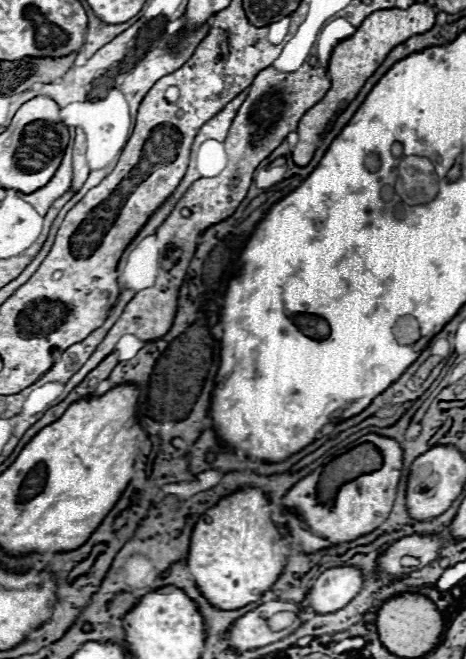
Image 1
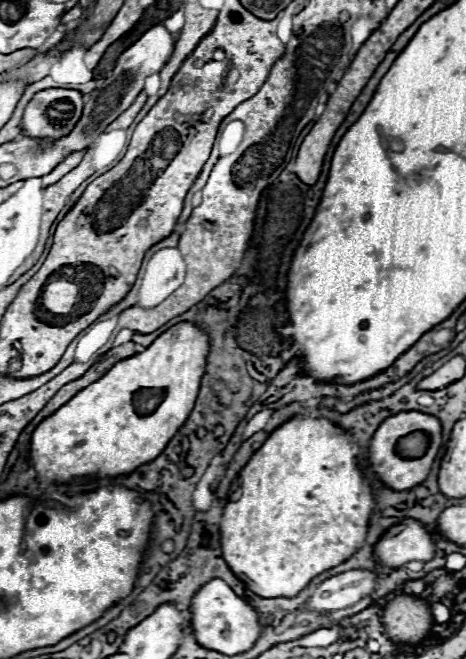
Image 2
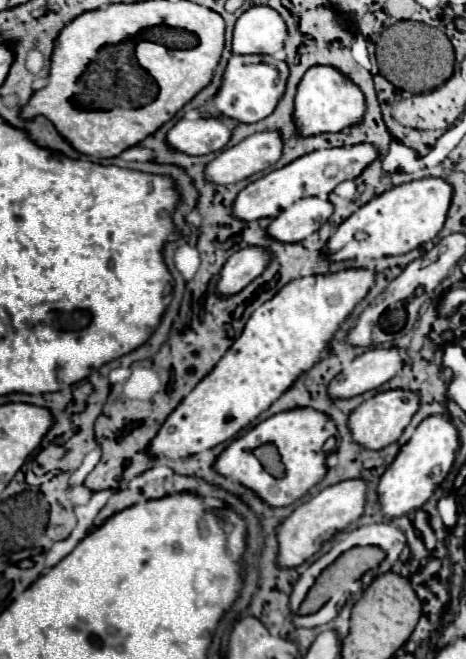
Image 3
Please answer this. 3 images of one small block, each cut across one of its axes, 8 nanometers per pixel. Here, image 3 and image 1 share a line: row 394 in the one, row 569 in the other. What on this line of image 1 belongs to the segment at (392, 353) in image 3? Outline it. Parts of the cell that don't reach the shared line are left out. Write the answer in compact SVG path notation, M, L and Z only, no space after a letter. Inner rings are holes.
M338 566L320 574L302 600L306 618L310 614L332 614L344 608L362 588L364 574L354 566Z

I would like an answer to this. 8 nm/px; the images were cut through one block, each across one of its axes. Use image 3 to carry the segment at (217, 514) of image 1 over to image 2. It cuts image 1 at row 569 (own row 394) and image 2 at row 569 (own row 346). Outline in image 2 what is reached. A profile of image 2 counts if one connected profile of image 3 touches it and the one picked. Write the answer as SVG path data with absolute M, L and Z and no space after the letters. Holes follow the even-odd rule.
M292 418L286 424L282 424L280 428L276 428L270 438L262 444L262 448L248 460L248 464L244 466L244 470L240 470L240 474L232 480L232 486L228 490L228 504L224 508L222 514L222 522L220 522L220 548L222 548L222 558L224 562L230 566L230 570L236 574L244 574L248 578L246 588L250 592L254 592L256 596L262 598L292 598L296 596L314 576L322 574L324 570L330 570L332 566L338 566L340 562L344 562L344 558L350 558L360 544L366 538L366 530L368 530L368 520L374 512L374 496L372 496L372 488L366 482L366 478L362 476L358 462L356 462L356 442L354 438L344 432L338 426L330 426L322 420L312 420L312 418Z

